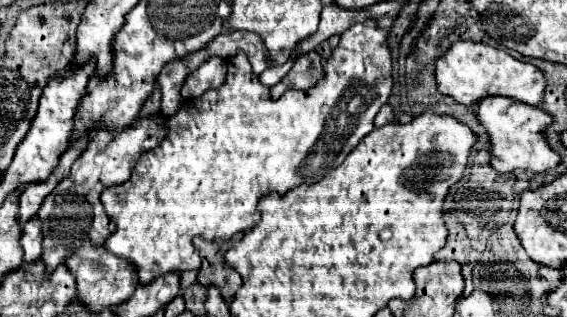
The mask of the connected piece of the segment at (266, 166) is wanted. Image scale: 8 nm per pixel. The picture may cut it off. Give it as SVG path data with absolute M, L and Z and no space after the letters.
M375 22L351 26L341 34L341 42L325 66L325 82L309 94L287 90L275 102L269 96L269 88L253 74L245 54L229 58L233 62L223 86L207 90L201 98L187 100L177 114L167 118L167 136L145 156L147 172L101 192L105 212L117 224L117 230L103 246L135 266L141 286L169 272L198 270L202 261L199 250L191 244L193 236L209 242L229 240L233 234L247 232L259 222L259 202L269 192L285 194L299 184L313 184L325 178L329 168L341 166L349 150L373 130L373 118L389 98L393 80L391 54L385 40L387 30L375 28Z

